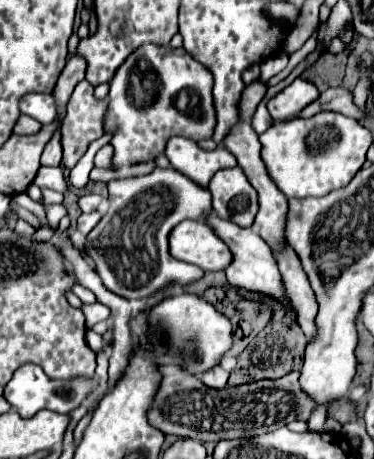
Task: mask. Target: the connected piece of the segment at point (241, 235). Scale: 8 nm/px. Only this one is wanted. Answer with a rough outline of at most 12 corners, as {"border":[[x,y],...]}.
{"border":[[215,212],[205,218],[229,246],[233,262],[227,280],[275,296],[285,296],[277,260],[267,242]]}

